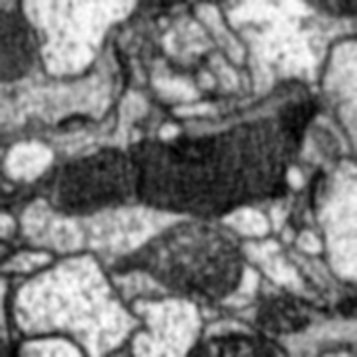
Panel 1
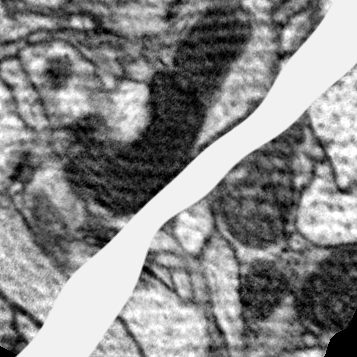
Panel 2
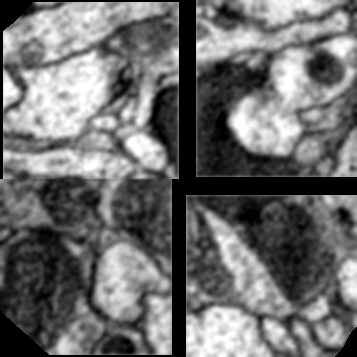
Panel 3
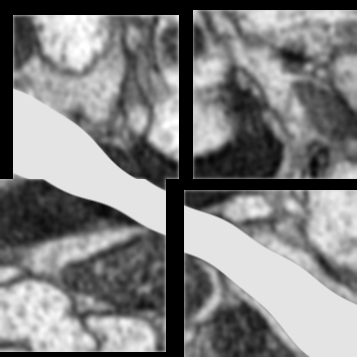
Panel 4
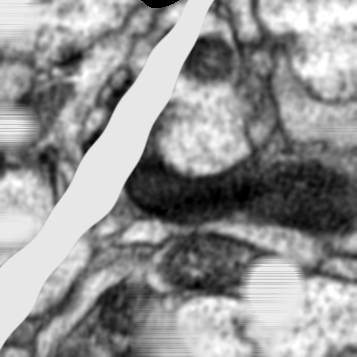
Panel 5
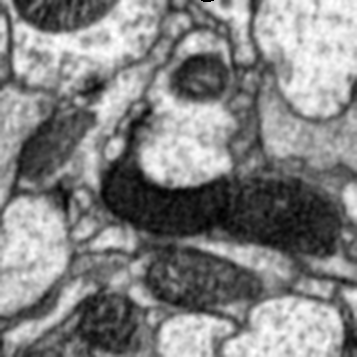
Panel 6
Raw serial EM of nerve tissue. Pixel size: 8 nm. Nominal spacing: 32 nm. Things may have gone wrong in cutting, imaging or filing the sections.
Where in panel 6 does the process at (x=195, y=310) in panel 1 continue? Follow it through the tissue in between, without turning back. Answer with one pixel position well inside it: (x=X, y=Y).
(x=185, y=343)

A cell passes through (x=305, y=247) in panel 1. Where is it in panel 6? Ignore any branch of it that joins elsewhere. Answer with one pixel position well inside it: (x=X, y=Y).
(x=87, y=226)

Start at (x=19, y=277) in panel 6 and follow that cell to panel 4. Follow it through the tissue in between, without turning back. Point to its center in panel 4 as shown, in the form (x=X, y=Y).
(x=343, y=224)

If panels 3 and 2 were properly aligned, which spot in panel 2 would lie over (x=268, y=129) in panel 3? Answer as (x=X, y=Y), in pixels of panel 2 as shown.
(x=126, y=111)

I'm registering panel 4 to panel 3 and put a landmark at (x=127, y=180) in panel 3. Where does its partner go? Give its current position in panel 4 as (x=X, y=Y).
(x=210, y=278)

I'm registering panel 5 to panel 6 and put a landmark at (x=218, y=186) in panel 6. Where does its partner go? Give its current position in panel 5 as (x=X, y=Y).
(x=238, y=172)

